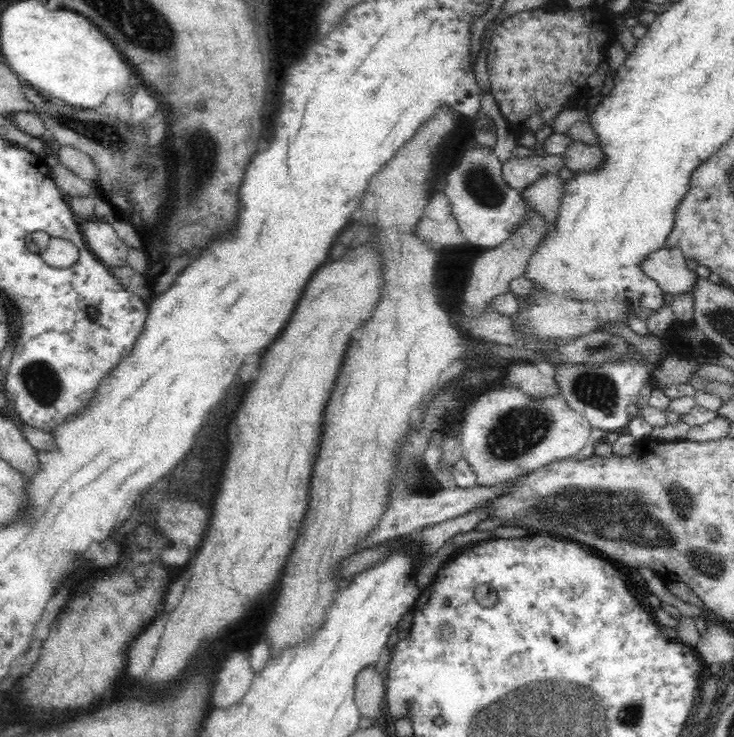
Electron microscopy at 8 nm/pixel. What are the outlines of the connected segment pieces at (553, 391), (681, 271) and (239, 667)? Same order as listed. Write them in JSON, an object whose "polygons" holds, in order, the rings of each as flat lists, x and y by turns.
{"polygons":[[[532,362,510,363,506,365,506,380,534,400,548,400,548,398,562,398,555,378,545,376,538,371]],[[678,247,659,248,658,252,646,256,641,271,660,284,665,294,677,295,691,292,693,284,697,283,695,271,690,271,686,265,686,257]],[[240,650,231,651,220,664,211,687,211,706,228,708,242,702,253,681,253,670,248,654]]]}

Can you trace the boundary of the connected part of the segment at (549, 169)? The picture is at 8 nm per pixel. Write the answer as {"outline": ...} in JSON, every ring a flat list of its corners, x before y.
{"outline":[[532,151,528,157,512,156,507,160,502,166,502,178,510,188,523,192,528,186,532,186,542,173,557,174,564,166,561,156,538,156]]}

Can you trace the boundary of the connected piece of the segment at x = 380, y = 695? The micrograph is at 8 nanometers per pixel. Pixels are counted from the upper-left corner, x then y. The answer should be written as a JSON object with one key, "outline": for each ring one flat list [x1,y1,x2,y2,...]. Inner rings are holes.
{"outline":[[375,664,364,668,355,680,355,703,360,716,378,717,385,697,385,674,376,671]]}

